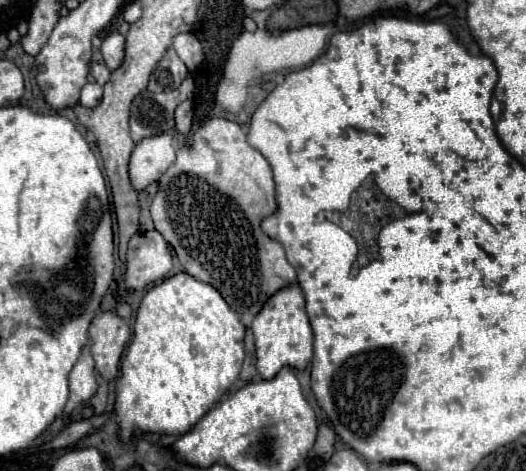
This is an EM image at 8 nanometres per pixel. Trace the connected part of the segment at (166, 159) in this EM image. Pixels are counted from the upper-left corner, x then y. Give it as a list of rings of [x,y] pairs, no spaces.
[[[156,135],[136,143],[130,157],[130,183],[136,191],[146,189],[158,181],[162,173],[174,163],[176,153],[172,149],[172,135]]]

